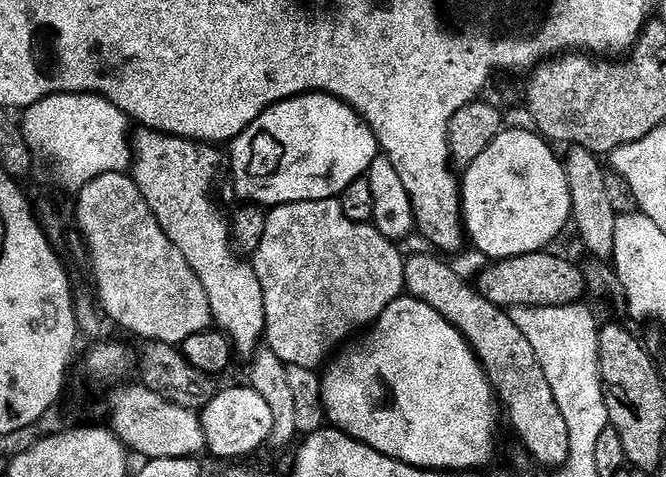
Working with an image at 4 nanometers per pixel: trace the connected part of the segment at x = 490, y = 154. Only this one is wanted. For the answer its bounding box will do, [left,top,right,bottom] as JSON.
[458,127,572,261]

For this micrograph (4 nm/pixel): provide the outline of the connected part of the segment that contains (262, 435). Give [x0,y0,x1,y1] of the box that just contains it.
[199,386,272,460]

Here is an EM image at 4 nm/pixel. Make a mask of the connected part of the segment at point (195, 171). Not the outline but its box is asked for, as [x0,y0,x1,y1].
[130,127,266,357]

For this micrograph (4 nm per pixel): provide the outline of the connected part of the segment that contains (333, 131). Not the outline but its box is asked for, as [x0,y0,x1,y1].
[231,92,376,210]

